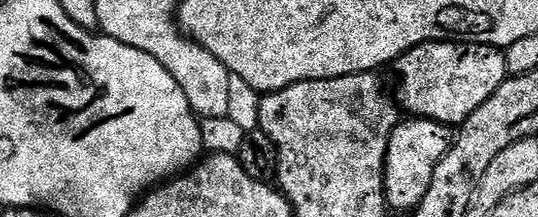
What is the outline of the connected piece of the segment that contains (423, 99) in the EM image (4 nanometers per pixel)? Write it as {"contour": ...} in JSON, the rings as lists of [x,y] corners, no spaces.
{"contour":[[[429,42],[411,48],[402,60],[409,64],[409,68],[404,72],[404,89],[400,96],[412,111],[409,113],[445,126],[463,124],[509,76],[501,49],[485,48],[483,44]]]}

